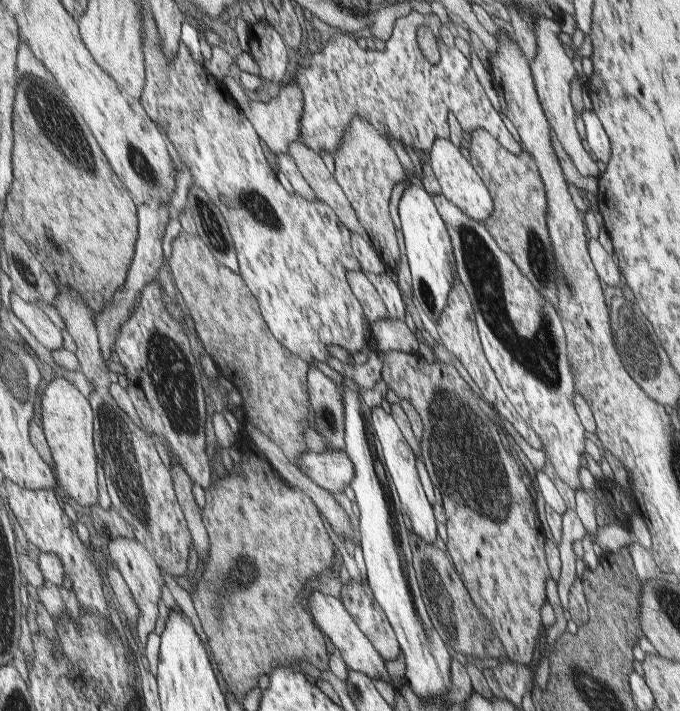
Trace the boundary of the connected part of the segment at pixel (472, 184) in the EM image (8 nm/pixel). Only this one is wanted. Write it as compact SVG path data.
M444 138L433 140L431 150L429 150L429 164L431 170L440 186L440 193L447 197L451 204L458 206L471 220L484 222L491 214L492 200L483 181L477 176L475 170L467 158L464 158L459 149Z

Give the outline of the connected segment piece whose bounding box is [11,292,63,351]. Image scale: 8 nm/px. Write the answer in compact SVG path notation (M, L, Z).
M13 292L11 310L47 350L54 351L63 348L63 332L47 316L40 303L23 301L18 298L17 292Z

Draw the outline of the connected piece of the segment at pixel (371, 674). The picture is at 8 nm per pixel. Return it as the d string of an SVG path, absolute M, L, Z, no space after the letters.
M314 590L309 595L307 602L311 618L315 620L315 624L319 625L319 630L323 632L323 636L327 636L329 644L337 648L337 652L341 654L341 658L347 669L363 673L371 680L390 682L382 655L374 647L371 640L363 636L362 629L355 624L350 613L342 605L341 600L333 596L323 595L321 592Z

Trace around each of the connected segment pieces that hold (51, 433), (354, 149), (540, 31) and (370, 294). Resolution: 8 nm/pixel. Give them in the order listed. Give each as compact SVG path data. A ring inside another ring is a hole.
M55 376L41 397L42 427L53 455L53 474L57 487L82 508L99 504L99 478L102 469L96 451L95 412L90 399L64 377Z
M361 116L351 118L346 136L341 140L339 148L331 153L334 164L333 178L347 197L364 234L375 246L375 250L379 250L381 260L393 271L397 268L401 254L399 254L399 248L395 242L395 230L391 226L391 218L389 218L387 208L389 208L391 188L397 182L403 182L405 174L401 170L399 160L395 158L395 152L385 142L385 136L377 132Z
M535 14L534 22L531 25L534 28L533 33L537 50L535 56L529 60L528 66L547 124L549 124L550 130L555 134L555 138L559 140L559 144L561 144L565 154L569 156L569 160L573 162L579 174L585 176L585 178L597 178L595 162L583 150L581 140L577 136L577 130L573 126L573 110L571 110L571 104L569 104L569 80L575 76L575 68L573 68L571 62L571 55L565 52L559 41L559 34L561 33L560 21L549 20L545 16Z
M361 270L346 272L346 281L350 285L351 292L354 293L359 304L365 309L369 322L372 323L375 320L387 319L387 309L381 297L363 273Z

